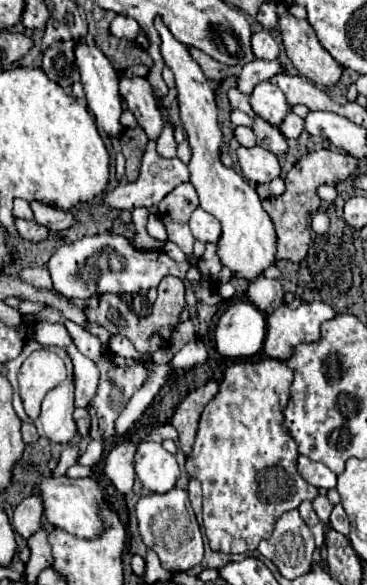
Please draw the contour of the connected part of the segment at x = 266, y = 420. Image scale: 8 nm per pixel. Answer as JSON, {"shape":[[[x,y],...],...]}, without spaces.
{"shape":[[[264,358],[258,362],[234,362],[224,374],[220,392],[202,412],[194,450],[186,458],[186,470],[202,484],[204,532],[212,550],[226,554],[244,554],[256,550],[260,540],[268,540],[272,536],[274,522],[282,512],[294,510],[302,500],[314,500],[318,496],[318,488],[302,480],[296,470],[298,446],[282,422],[282,410],[290,398],[290,384],[292,370],[284,360]]]}

